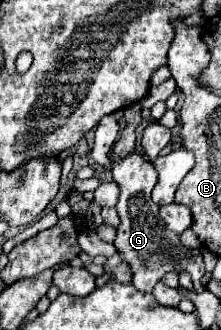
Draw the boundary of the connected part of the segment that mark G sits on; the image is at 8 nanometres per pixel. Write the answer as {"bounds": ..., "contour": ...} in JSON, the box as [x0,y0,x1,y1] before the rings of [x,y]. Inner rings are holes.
{"bounds":[109,151,205,293],"contour":[[[133,151],[123,157],[109,153],[109,161],[111,161],[113,179],[121,187],[121,195],[117,201],[121,225],[117,229],[115,247],[123,255],[123,261],[127,261],[131,265],[133,285],[139,291],[151,291],[167,271],[177,271],[177,273],[187,271],[193,279],[195,291],[203,293],[205,291],[201,287],[201,277],[205,275],[203,257],[201,255],[197,259],[187,257],[187,247],[183,247],[179,243],[179,237],[163,225],[163,219],[159,217],[159,205],[151,201],[151,191],[157,183],[155,165],[151,165],[151,161],[147,161],[141,151]]]}

